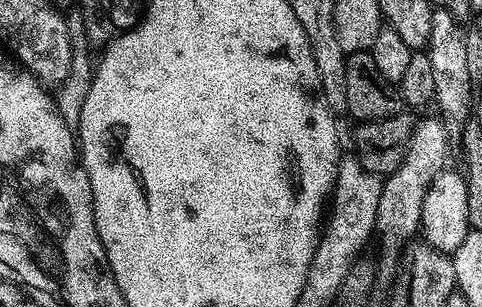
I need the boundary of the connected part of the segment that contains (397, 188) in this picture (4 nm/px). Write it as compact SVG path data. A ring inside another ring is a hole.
M439 116L424 117L412 126L408 148L401 159L401 165L382 181L382 199L378 199L376 229L384 235L384 245L393 251L399 250L405 243L420 233L422 219L422 199L432 185L436 173L440 173L449 164L448 136L450 130Z

